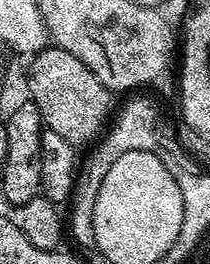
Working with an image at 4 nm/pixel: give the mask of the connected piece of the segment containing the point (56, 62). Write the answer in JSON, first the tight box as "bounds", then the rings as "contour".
{"bounds":[28,47,115,147],"contour":[[[46,47],[32,54],[30,61],[33,62],[29,65],[28,96],[39,111],[42,126],[55,131],[55,135],[67,139],[74,147],[88,146],[106,128],[115,109],[114,94],[97,78],[95,71],[75,59],[71,51]]]}

